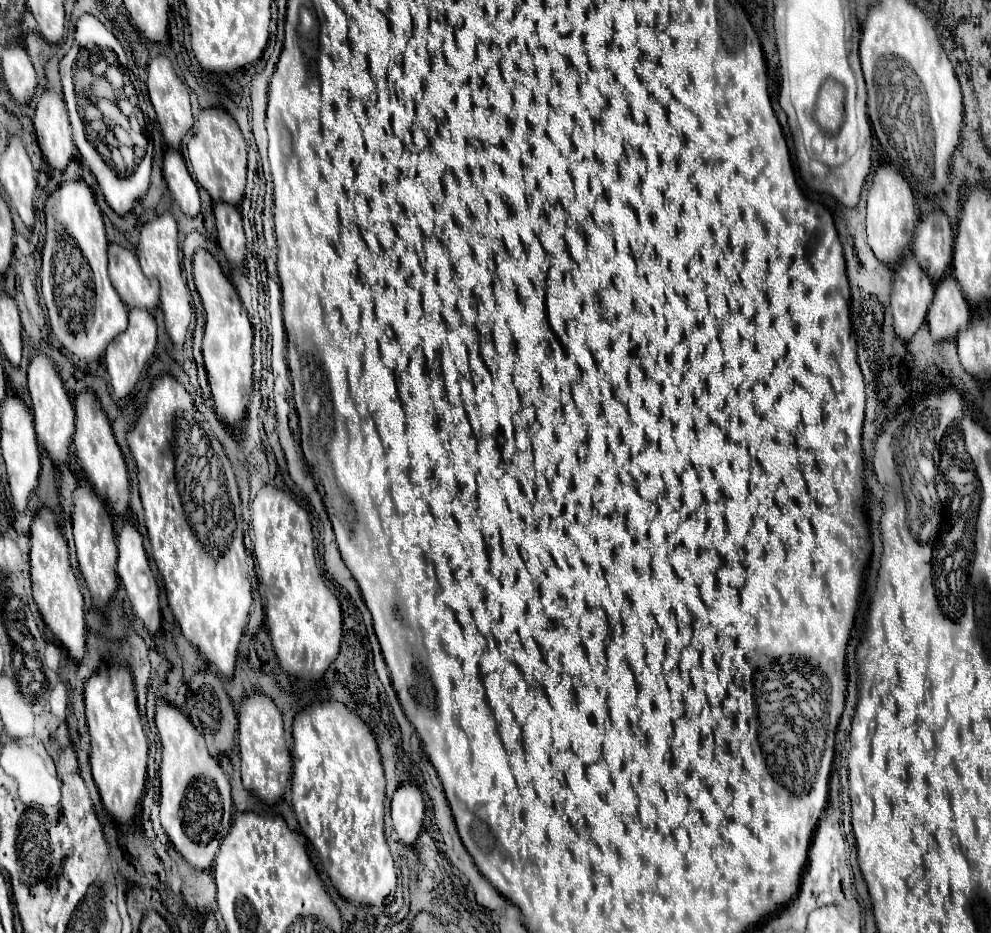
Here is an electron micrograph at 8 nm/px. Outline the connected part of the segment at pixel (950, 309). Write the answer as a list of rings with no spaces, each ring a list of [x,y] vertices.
[[[948,273],[934,287],[934,301],[928,309],[928,325],[930,333],[936,341],[954,339],[956,333],[970,321],[972,309],[964,295],[960,293],[960,285]]]

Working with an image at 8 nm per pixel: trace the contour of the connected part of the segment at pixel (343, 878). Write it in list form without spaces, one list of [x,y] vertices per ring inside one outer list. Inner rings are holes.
[[[327,700],[313,703],[294,719],[294,773],[292,773],[292,805],[302,833],[318,851],[324,871],[332,879],[338,893],[356,903],[382,905],[396,891],[396,869],[384,837],[384,767],[378,743],[370,727],[360,715],[352,713],[344,703]]]

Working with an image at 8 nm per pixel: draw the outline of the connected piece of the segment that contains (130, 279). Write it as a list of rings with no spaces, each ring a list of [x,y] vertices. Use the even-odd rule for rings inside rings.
[[[112,243],[108,247],[108,273],[112,285],[128,307],[144,307],[148,311],[156,309],[160,289],[142,273],[140,263],[132,251]]]

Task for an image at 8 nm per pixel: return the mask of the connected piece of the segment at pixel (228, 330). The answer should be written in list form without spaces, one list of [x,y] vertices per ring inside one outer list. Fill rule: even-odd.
[[[198,249],[194,253],[192,265],[194,265],[194,283],[206,311],[206,333],[204,333],[202,353],[204,353],[208,383],[212,389],[214,411],[228,425],[240,425],[246,413],[248,397],[252,393],[252,343],[254,343],[252,323],[236,289],[232,287],[220,263],[210,251]]]

